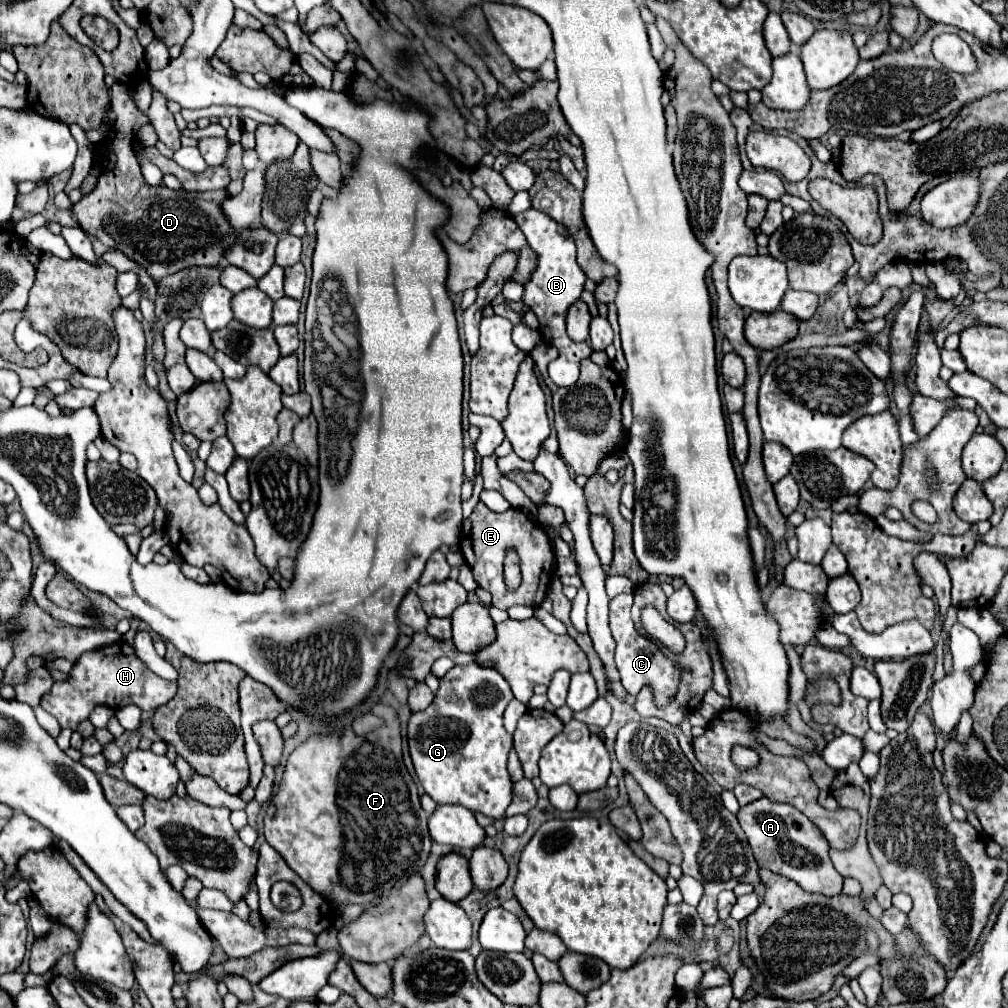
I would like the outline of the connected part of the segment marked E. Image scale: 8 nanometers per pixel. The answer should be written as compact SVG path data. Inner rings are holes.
M478 503L468 517L468 533L462 533L460 537L460 553L464 555L464 561L470 565L476 583L492 593L492 605L498 609L508 609L512 605L528 605L538 607L542 599L548 593L550 577L554 571L554 553L550 547L550 537L544 533L544 529L530 517L524 517L516 509L508 509L504 513L490 511L484 503ZM508 549L518 551L520 565L522 565L522 585L516 591L510 591L504 585L502 575L502 561Z

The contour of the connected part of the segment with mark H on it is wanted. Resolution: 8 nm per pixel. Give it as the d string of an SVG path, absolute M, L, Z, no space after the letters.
M120 640L119 642L84 653L68 673L66 681L54 681L52 689L42 697L40 705L58 719L60 727L76 731L76 727L88 719L90 711L96 705L112 707L114 711L126 705L138 705L142 711L156 711L160 705L168 703L176 695L176 683L156 677L136 655L133 647Z

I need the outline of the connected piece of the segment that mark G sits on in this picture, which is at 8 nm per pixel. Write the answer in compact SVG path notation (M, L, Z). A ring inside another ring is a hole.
M456 665L440 679L440 689L430 707L416 711L408 721L408 745L416 767L416 775L424 791L440 805L454 803L470 811L480 811L492 819L502 819L512 801L512 779L506 771L506 759L512 749L512 735L502 725L502 713L514 699L508 681L480 665Z

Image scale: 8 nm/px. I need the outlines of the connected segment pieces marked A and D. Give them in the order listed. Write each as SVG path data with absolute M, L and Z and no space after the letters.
M768 797L752 801L750 805L740 807L738 821L748 837L748 843L754 851L756 863L774 873L780 873L792 881L796 881L808 893L820 893L826 897L834 897L842 891L842 877L834 869L828 857L828 841L826 837L800 813L786 803L774 803Z
M116 81L110 91L116 123L108 145L116 153L116 167L98 179L92 193L88 193L80 203L72 205L72 215L84 231L98 237L110 249L116 245L116 249L132 261L142 261L142 267L148 271L148 275L160 275L162 279L194 265L218 265L226 255L224 243L226 249L236 243L236 233L224 219L222 211L224 191L204 195L184 189L172 191L164 185L146 185L138 159L132 153L132 137L142 125L150 121L136 109L126 85Z

